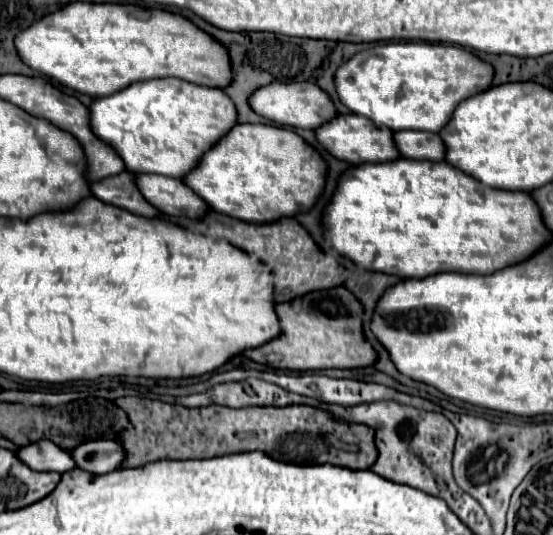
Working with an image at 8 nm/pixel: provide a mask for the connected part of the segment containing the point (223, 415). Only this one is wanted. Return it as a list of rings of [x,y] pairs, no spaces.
[[[139,397],[117,399],[117,405],[127,411],[131,421],[129,429],[119,437],[123,447],[133,453],[123,467],[143,467],[145,463],[161,459],[207,459],[257,449],[277,461],[293,465],[331,463],[347,469],[371,469],[377,461],[375,431],[371,427],[361,423],[343,423],[317,407],[287,405],[227,409],[221,405],[207,405],[187,409]]]

